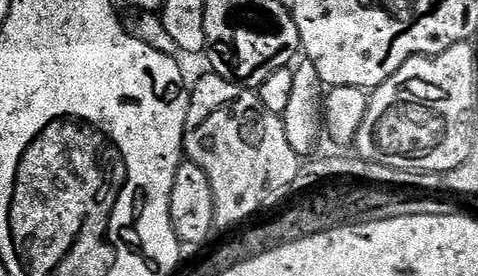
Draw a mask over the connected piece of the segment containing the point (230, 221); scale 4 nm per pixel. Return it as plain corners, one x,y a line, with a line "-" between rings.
215,73
207,74
197,81
196,87
194,83
194,86
191,88
192,100
188,106
186,125
184,126
184,155
187,162
198,165
198,169
202,169
202,173
206,173
206,177
210,177
210,187
214,193
214,221
216,222
216,227
222,229
222,227
232,227
235,223
241,222
240,224
243,224
245,221
248,221
243,221
243,219
248,219
251,215
258,214
263,207
268,207
271,203
278,202
291,189
292,182
299,177
302,159
290,147
290,140
286,137
283,118
270,113
270,109
266,109
266,105
262,105
259,94
253,88
244,87
240,83
231,83

